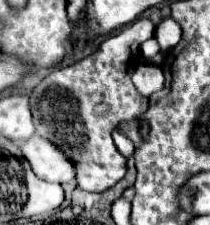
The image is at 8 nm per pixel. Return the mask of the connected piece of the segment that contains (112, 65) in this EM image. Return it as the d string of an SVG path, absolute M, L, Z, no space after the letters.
M147 17L135 19L119 35L101 43L89 57L49 73L31 91L31 111L37 135L53 141L77 165L77 183L85 191L101 193L125 177L125 157L113 143L113 129L117 123L141 115L149 101L139 95L131 83L135 59L139 63L139 43L153 37L155 25Z

